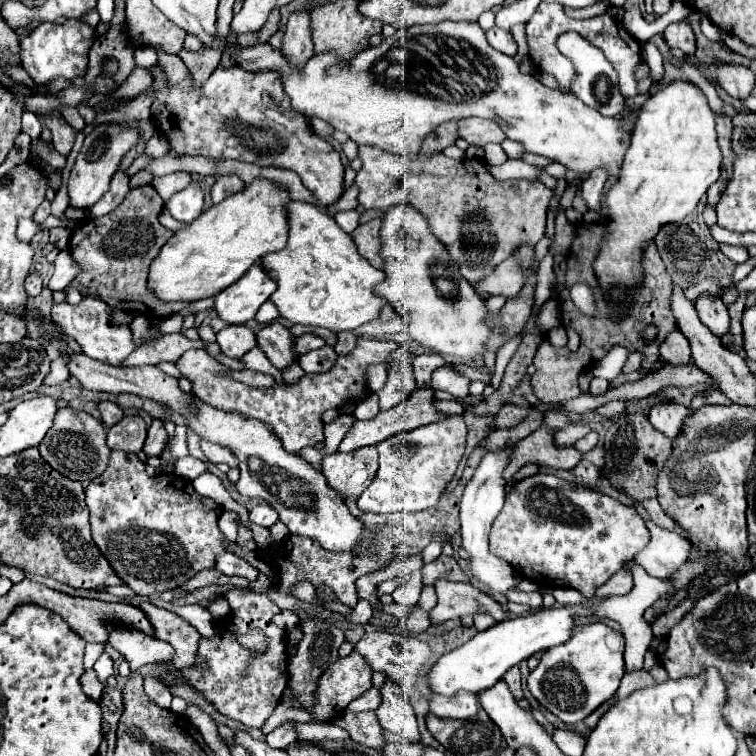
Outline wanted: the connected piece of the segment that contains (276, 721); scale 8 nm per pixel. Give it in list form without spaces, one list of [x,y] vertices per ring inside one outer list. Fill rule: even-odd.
[[[290,698],[288,700],[283,699],[274,710],[272,716],[262,726],[261,730],[267,736],[284,721],[308,723],[313,721],[313,718],[310,713],[300,708],[298,702],[292,702]]]

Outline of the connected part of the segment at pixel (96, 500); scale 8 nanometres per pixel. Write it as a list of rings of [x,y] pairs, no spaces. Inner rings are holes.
[[[114,450],[106,472],[86,488],[86,504],[90,508],[96,546],[116,576],[138,596],[178,590],[204,568],[244,576],[250,582],[258,578],[258,570],[250,562],[224,548],[224,542],[230,540],[218,526],[222,506],[212,498],[200,496],[190,480],[176,474],[158,472],[156,476],[148,476],[144,462],[136,454]]]

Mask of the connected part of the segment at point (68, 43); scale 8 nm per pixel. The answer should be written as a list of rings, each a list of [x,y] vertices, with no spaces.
[[[62,22],[62,24],[40,24],[28,38],[20,42],[20,56],[22,66],[30,74],[36,84],[44,84],[52,78],[66,78],[72,80],[76,76],[86,74],[88,66],[88,50],[94,42],[94,28],[86,22]]]

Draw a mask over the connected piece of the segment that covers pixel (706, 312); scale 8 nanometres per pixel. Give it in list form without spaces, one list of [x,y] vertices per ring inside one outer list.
[[[708,292],[700,294],[696,300],[696,310],[698,310],[700,320],[710,328],[712,334],[722,336],[728,332],[730,316],[728,316],[728,310],[726,310],[724,302],[720,300],[720,296],[714,296]]]

